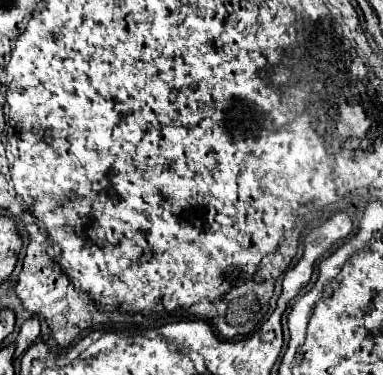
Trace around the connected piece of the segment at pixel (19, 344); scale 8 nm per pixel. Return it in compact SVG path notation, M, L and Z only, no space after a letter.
M30 317L24 321L24 325L20 327L20 333L18 333L18 339L16 339L16 357L20 357L34 341L36 337L40 335L40 321L38 317Z

